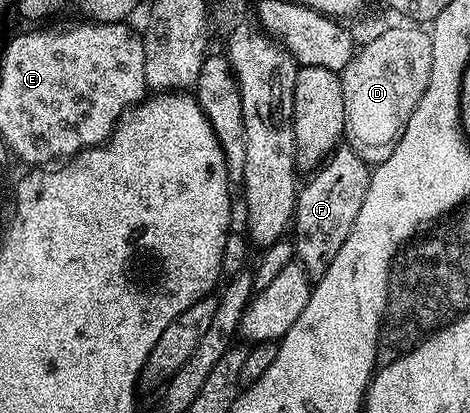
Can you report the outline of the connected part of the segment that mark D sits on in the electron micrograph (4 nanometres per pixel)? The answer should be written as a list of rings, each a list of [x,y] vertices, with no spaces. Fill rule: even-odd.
[[[404,25],[408,27],[388,27],[381,35],[376,35],[368,44],[361,46],[346,69],[339,72],[342,81],[342,101],[346,121],[344,122],[344,139],[347,146],[358,153],[370,165],[386,161],[402,137],[404,127],[410,121],[418,101],[422,101],[422,93],[426,93],[426,85],[430,85],[430,69],[434,61],[432,36],[423,26]]]

